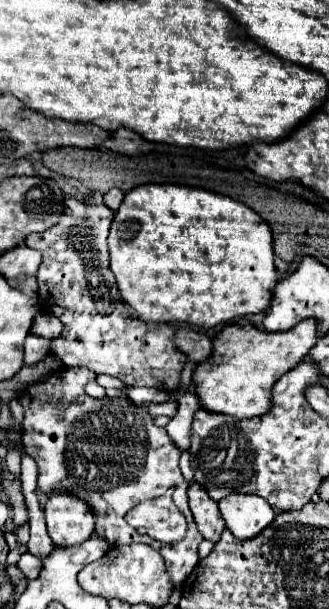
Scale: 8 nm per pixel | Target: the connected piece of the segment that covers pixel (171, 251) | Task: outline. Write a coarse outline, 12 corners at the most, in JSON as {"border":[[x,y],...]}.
{"border":[[139,185],[111,271],[147,323],[265,313],[271,227],[187,185]]}

